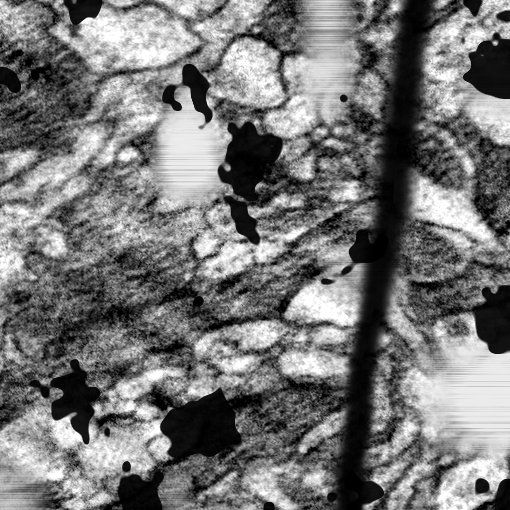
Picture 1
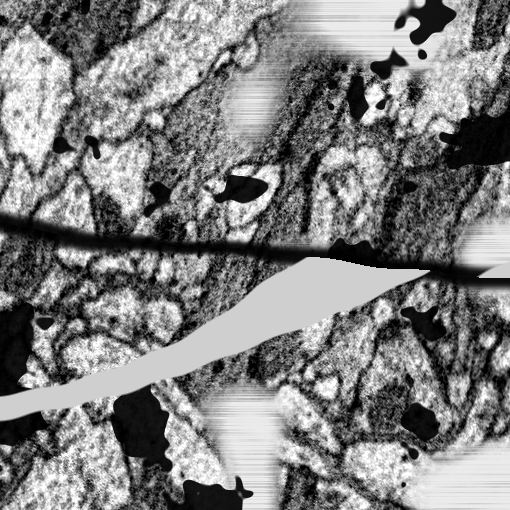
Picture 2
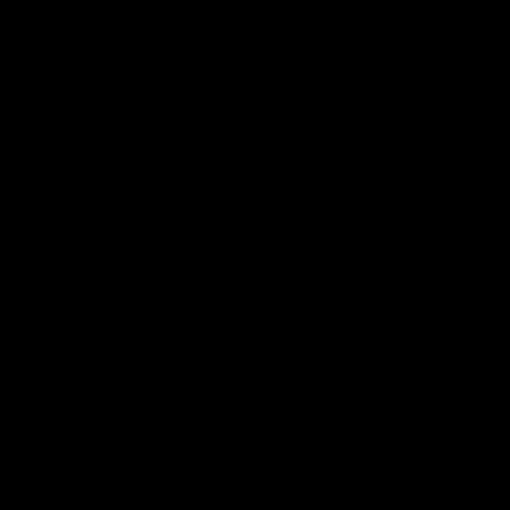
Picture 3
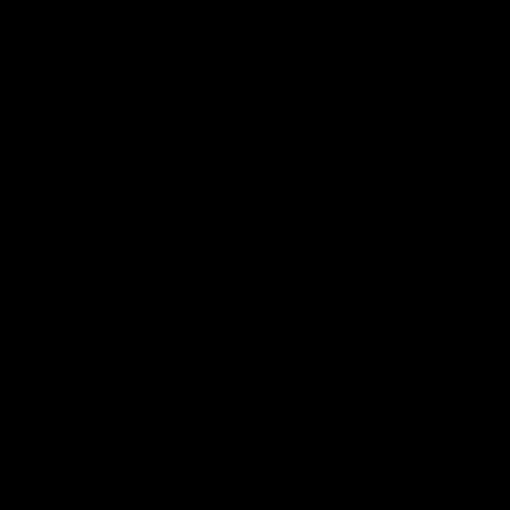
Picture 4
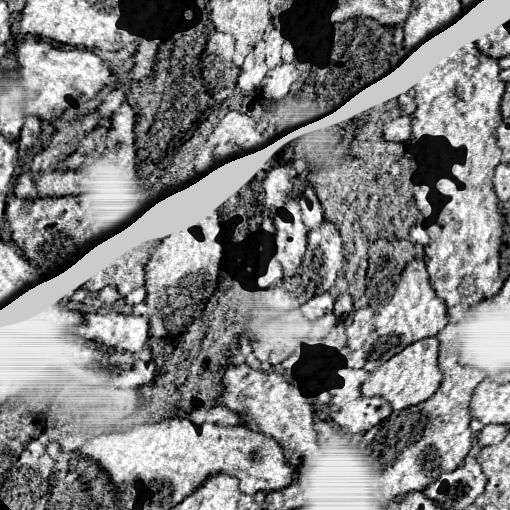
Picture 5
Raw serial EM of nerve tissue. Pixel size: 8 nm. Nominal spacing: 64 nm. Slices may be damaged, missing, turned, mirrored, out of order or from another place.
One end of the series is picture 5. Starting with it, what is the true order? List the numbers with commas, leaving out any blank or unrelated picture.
5, 2, 1

